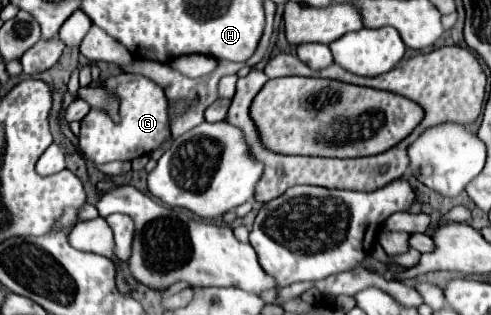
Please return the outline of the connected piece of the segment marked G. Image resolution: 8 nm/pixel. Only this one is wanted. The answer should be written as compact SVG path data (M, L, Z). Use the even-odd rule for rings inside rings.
M118 73L102 81L102 89L116 95L120 109L118 109L118 123L110 119L110 115L102 109L92 107L88 115L82 119L80 129L80 147L88 159L94 163L110 163L110 161L132 161L142 155L150 155L160 149L166 141L172 139L170 125L168 125L168 101L164 91L150 79L132 73Z

